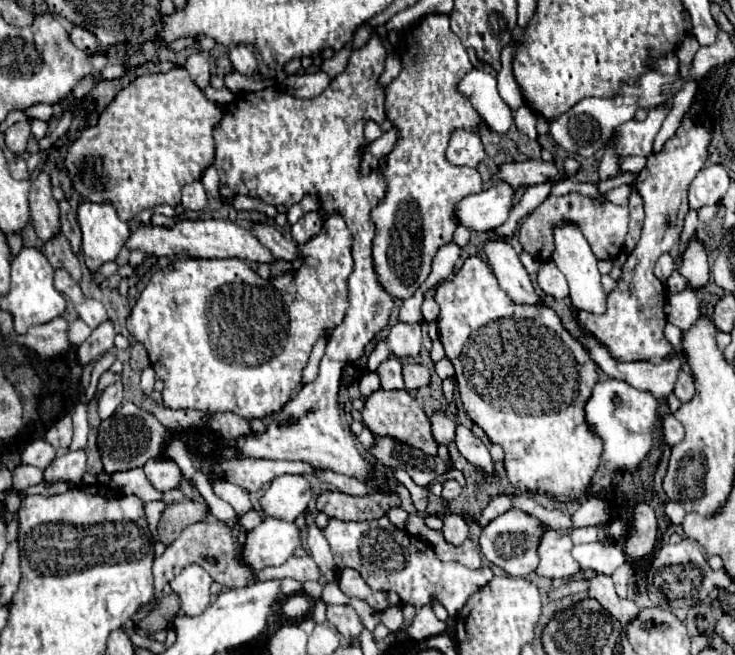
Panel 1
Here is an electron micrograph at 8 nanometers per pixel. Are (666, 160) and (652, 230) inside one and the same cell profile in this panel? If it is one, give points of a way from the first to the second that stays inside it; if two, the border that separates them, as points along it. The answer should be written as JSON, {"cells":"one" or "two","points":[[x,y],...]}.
{"cells":"one","points":[[674,182],[651,223]]}

